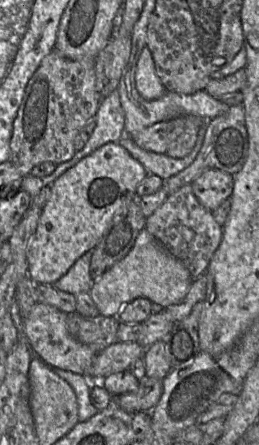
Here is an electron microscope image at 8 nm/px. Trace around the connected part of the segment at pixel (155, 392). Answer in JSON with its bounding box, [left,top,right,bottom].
[113,376,162,413]

